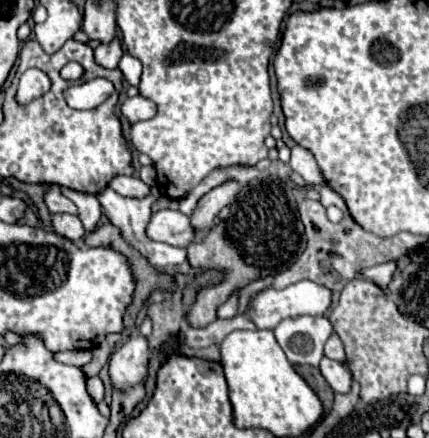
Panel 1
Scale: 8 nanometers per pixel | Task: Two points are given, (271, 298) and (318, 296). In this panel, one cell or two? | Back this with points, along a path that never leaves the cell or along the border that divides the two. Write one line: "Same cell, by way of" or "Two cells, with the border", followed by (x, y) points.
Same cell, by way of (281, 295)

